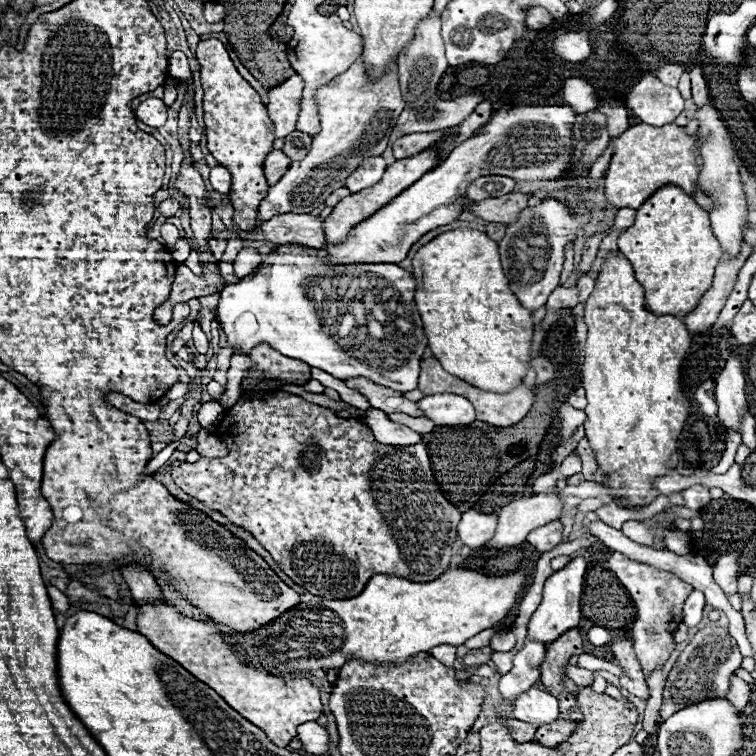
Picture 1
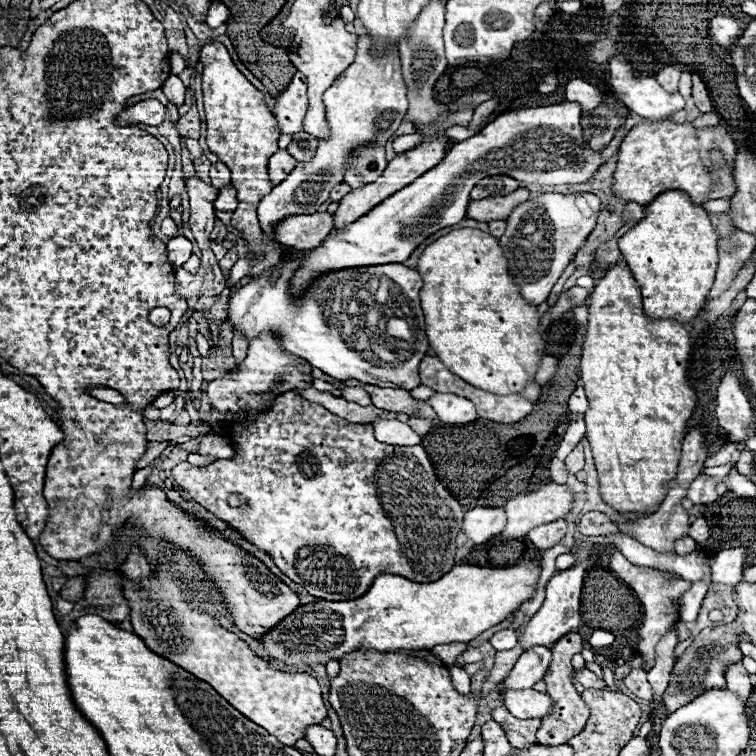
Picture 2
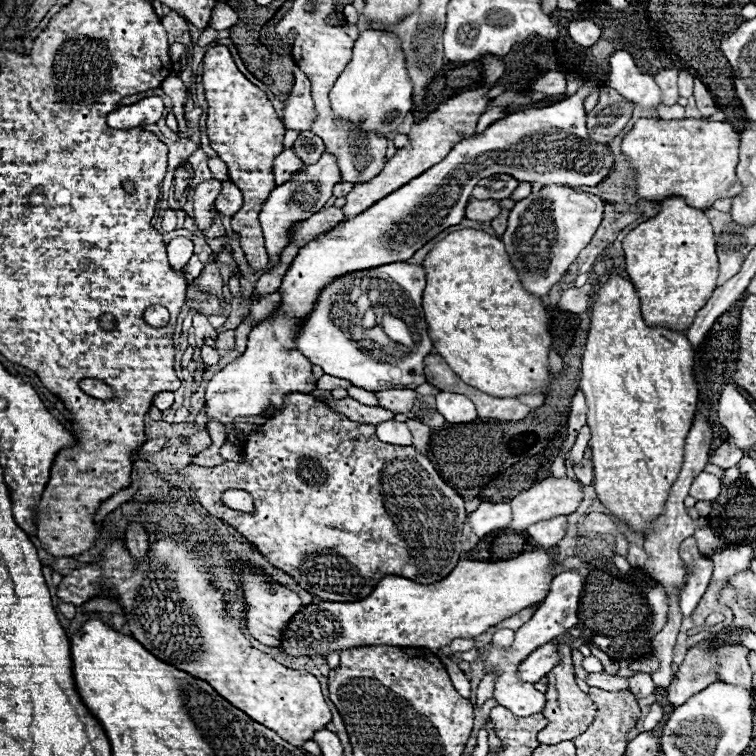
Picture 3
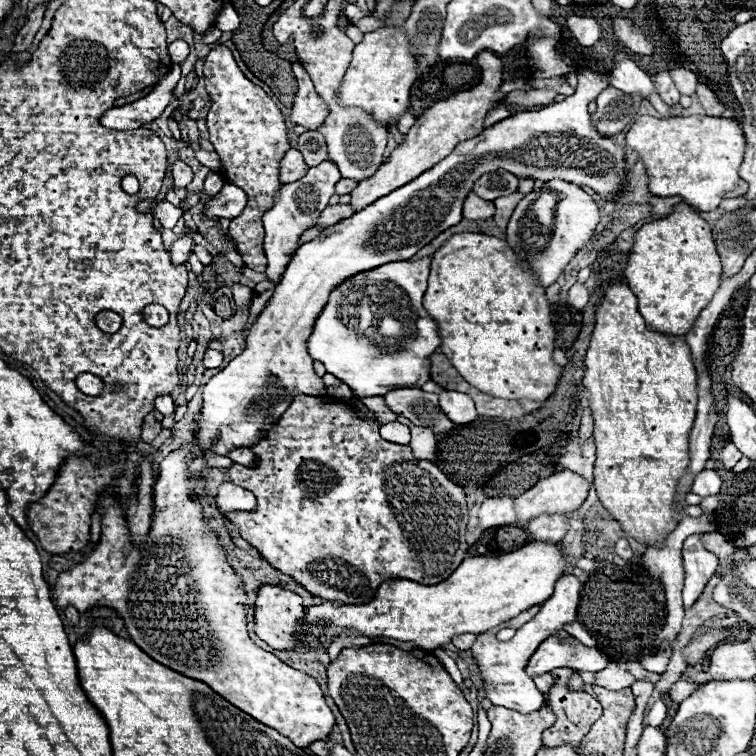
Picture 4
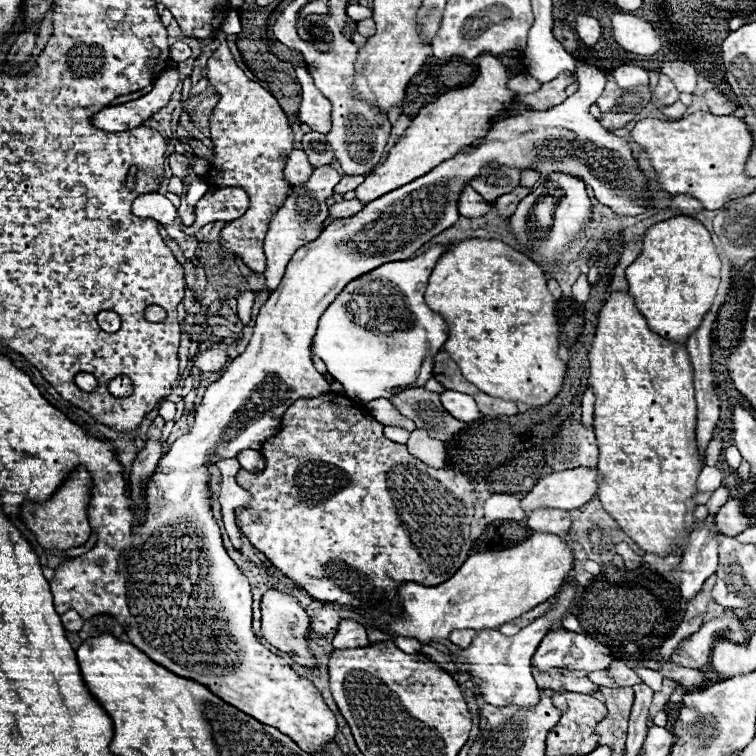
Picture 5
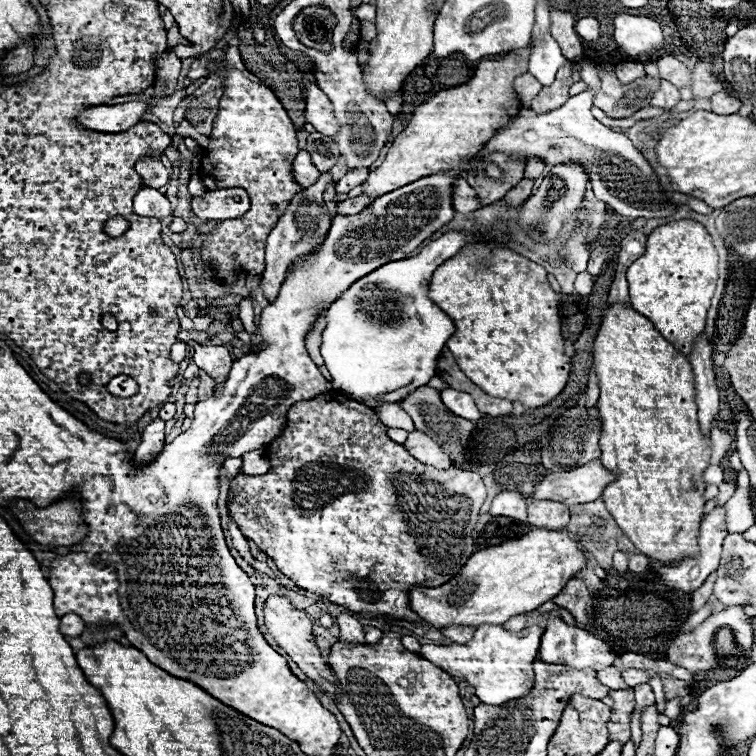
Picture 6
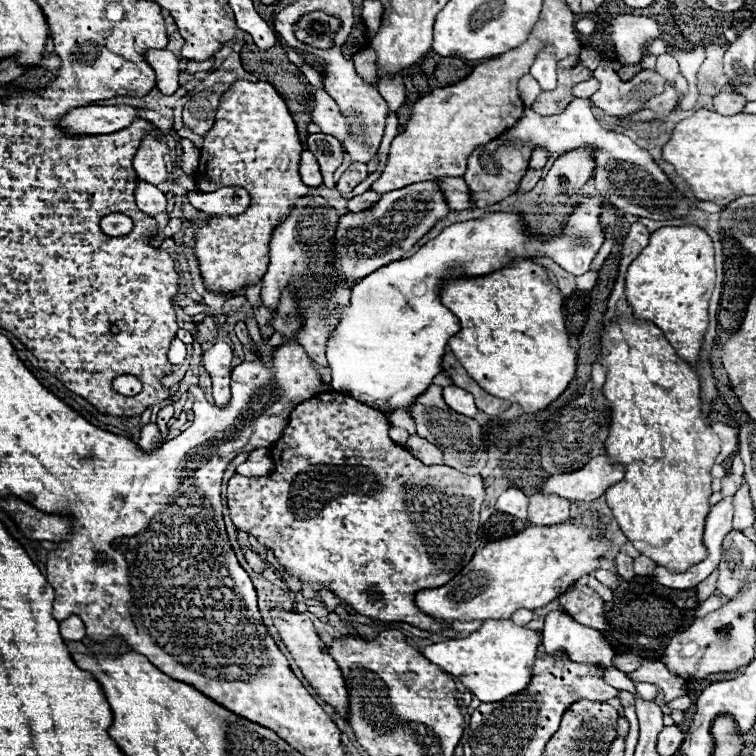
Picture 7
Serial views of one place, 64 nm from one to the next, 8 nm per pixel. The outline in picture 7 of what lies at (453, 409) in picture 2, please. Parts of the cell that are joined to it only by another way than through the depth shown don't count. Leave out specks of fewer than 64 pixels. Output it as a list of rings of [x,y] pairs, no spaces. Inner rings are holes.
[[[446,386],[444,388],[444,400],[452,410],[456,410],[464,416],[472,418],[478,412],[478,408],[474,406],[474,396],[470,396],[470,392],[466,392],[458,386]]]

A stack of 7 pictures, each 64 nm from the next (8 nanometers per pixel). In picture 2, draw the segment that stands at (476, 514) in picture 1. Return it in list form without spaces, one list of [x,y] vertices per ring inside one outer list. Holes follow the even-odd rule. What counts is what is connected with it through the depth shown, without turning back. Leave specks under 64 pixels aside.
[[[476,506],[474,510],[468,510],[462,522],[462,530],[474,544],[484,544],[488,538],[502,532],[506,524],[506,510],[500,508],[488,508],[488,506]]]

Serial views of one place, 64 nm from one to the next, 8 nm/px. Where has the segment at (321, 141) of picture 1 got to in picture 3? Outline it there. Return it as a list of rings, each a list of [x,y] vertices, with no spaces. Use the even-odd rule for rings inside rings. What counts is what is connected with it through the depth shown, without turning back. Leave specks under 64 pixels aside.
[[[364,30],[354,44],[354,56],[336,80],[330,92],[332,108],[338,116],[346,116],[360,128],[392,134],[412,108],[412,82],[408,78],[406,60],[400,38],[392,32]],[[324,152],[316,164],[304,166],[294,176],[294,180],[284,182],[272,190],[272,194],[268,196],[266,204],[260,210],[260,224],[266,238],[266,252],[272,262],[268,272],[272,272],[280,264],[280,254],[284,252],[286,246],[290,246],[290,228],[294,228],[294,220],[306,220],[306,216],[312,216],[314,212],[322,210],[326,200],[332,196],[334,184],[338,182],[340,182],[340,170],[338,170],[336,158]]]

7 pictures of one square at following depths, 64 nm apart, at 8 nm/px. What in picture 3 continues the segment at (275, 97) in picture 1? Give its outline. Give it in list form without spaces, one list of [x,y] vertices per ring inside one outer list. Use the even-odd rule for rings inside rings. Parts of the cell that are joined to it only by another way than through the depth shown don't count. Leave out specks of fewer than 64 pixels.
[[[294,68],[294,88],[290,92],[290,98],[284,102],[284,126],[288,130],[310,130],[310,124],[314,122],[316,108],[310,92],[310,80],[300,70]]]

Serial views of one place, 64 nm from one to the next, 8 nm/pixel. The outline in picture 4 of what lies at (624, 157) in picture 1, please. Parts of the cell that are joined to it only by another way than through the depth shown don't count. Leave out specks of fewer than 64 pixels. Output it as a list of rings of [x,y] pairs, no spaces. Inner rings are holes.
[[[706,114],[682,118],[640,116],[626,134],[626,144],[640,154],[650,176],[648,188],[656,196],[682,196],[696,210],[712,212],[724,198],[748,192],[748,184],[738,176],[746,138],[742,126],[732,118]]]

